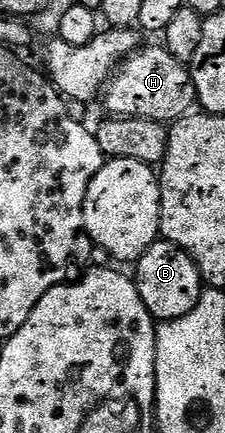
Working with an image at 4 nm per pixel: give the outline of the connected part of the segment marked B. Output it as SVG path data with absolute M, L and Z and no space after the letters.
M158 239L135 262L134 280L146 311L150 311L152 320L159 323L182 319L186 311L194 311L202 292L202 278L194 259L184 249L174 243Z

